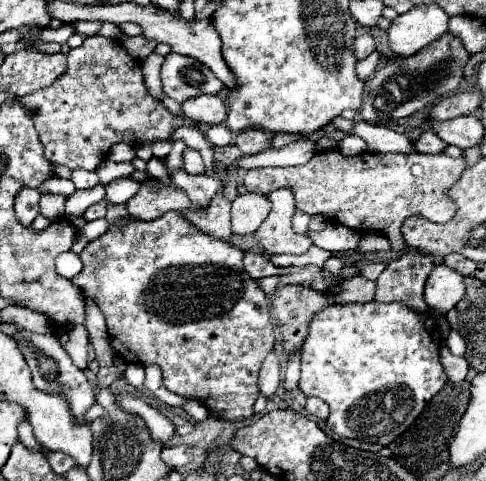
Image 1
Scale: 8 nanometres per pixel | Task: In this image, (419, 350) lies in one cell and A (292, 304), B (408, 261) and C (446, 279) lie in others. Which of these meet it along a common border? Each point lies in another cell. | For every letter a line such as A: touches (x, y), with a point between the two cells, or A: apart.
A: touches (311, 322)
B: touches (403, 305)
C: touches (435, 318)

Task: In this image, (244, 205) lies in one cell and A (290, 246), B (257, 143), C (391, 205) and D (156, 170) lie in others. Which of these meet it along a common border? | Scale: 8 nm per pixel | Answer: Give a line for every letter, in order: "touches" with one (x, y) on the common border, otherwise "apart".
A: touches (267, 214)
B: apart
C: touches (258, 193)
D: apart

